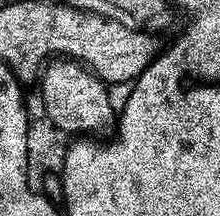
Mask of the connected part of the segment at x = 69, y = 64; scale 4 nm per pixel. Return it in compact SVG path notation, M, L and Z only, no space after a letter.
M53 59L46 64L40 78L41 85L41 105L45 108L44 116L49 119L51 124L62 130L66 135L97 135L104 129L112 130L115 125L115 105L109 98L111 93L110 86L106 85L92 69L84 66L79 61L72 59Z

